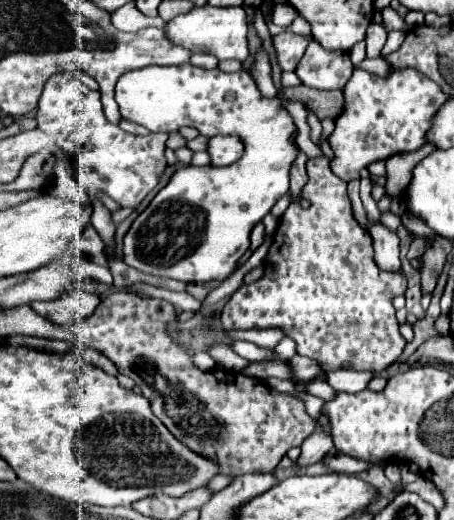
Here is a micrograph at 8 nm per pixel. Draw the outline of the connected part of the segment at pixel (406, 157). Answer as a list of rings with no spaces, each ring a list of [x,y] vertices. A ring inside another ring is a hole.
[[[425,144],[417,151],[389,158],[385,163],[387,173],[386,192],[390,196],[402,195],[411,180],[415,165],[435,150],[436,148],[432,144]]]

